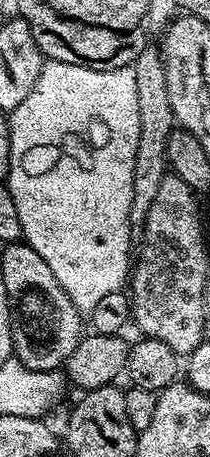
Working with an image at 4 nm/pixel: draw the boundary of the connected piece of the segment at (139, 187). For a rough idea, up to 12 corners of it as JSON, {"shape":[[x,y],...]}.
{"shape":[[159,49],[134,59],[140,146],[130,226],[142,230],[176,130]]}

